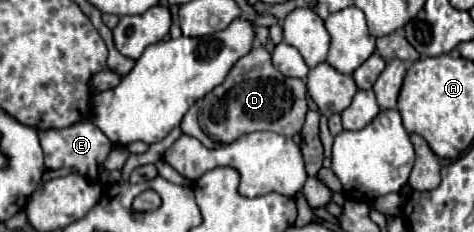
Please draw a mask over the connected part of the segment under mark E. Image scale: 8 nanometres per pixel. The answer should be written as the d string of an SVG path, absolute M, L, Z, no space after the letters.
M78 121L64 129L46 129L46 131L40 129L38 139L44 151L46 169L76 169L84 177L96 177L100 173L100 165L114 147L110 139L90 121Z

